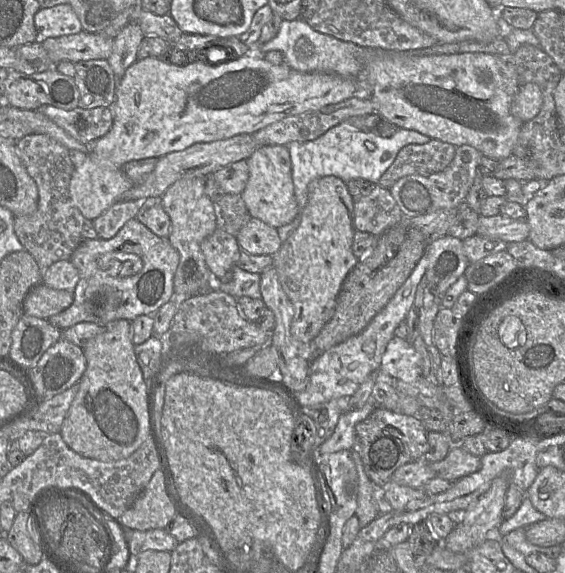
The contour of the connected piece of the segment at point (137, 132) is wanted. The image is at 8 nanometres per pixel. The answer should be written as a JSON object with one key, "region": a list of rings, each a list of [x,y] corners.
{"region":[[[253,50],[217,65],[191,62],[183,66],[169,63],[164,58],[148,57],[130,65],[117,83],[115,101],[108,107],[113,117],[109,132],[92,144],[87,144],[90,145],[87,153],[69,150],[73,164],[69,195],[84,218],[92,221],[99,217],[135,185],[123,171],[123,166],[128,162],[161,158],[168,153],[185,150],[195,143],[224,140],[243,133],[253,134],[283,118],[319,110],[359,92],[359,80],[334,73],[299,72],[285,63],[272,64],[264,55]]]}

